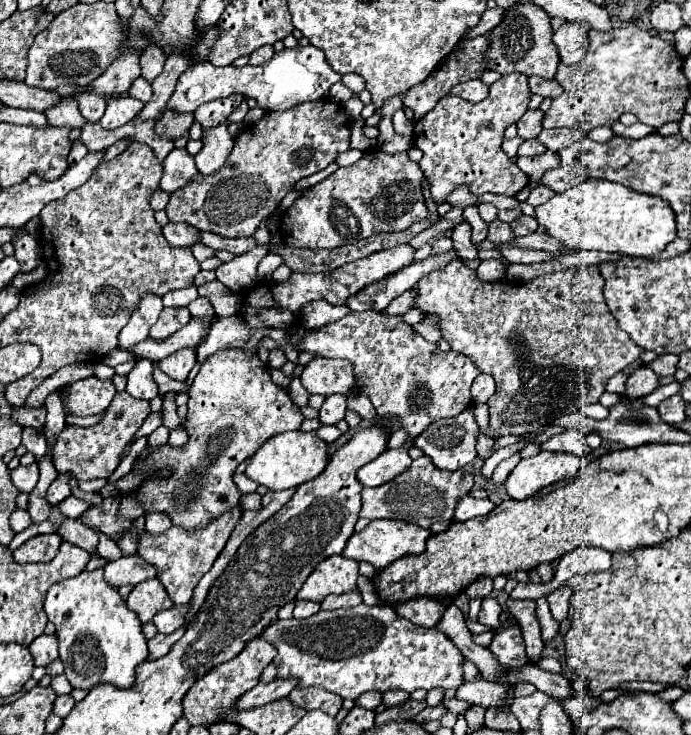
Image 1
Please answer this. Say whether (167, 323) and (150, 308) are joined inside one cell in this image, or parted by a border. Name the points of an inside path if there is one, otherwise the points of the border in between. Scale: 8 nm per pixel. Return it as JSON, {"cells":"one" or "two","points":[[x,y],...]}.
{"cells":"two","points":[[150,338],[149,331],[157,322],[164,308]]}

